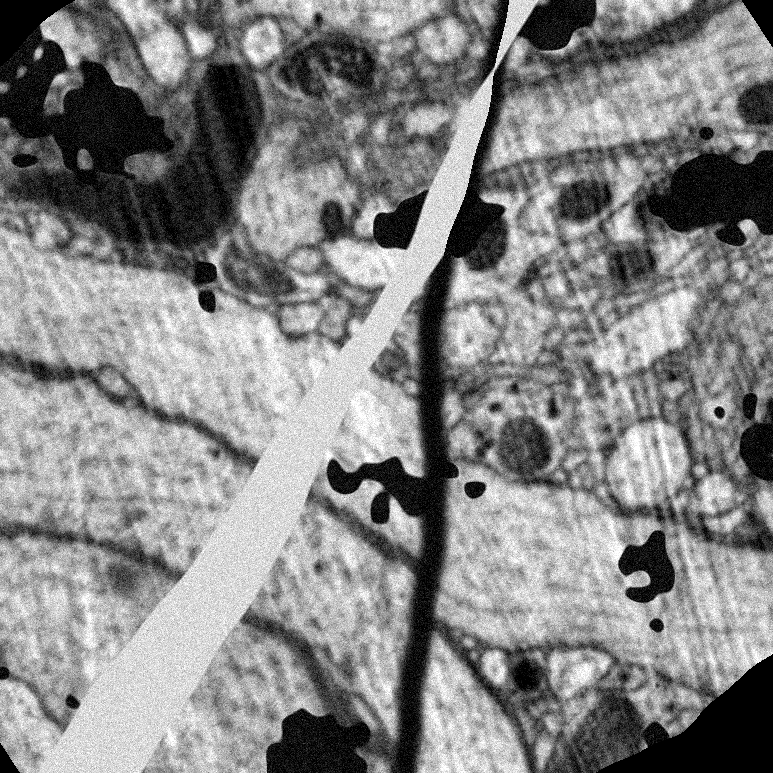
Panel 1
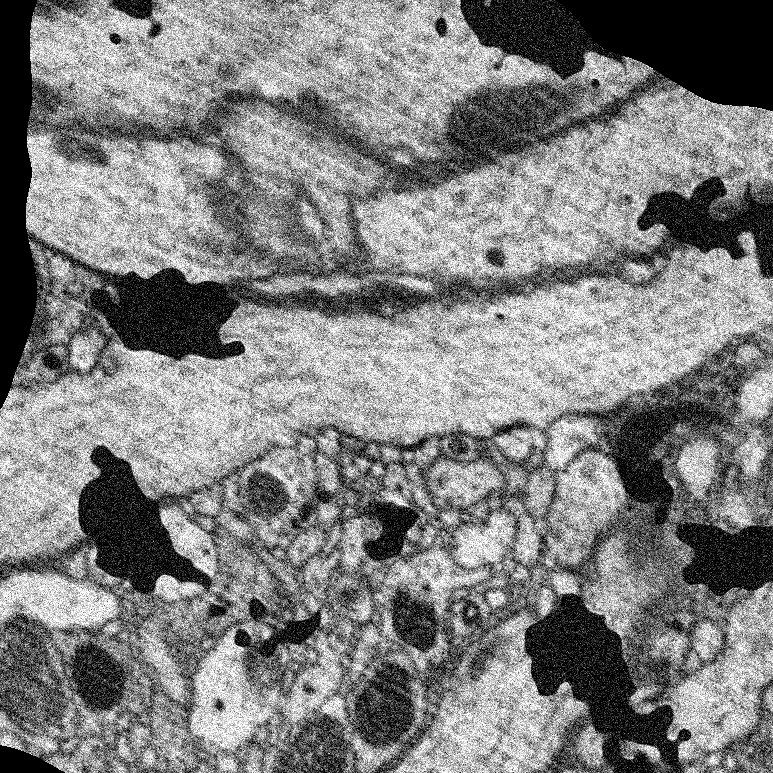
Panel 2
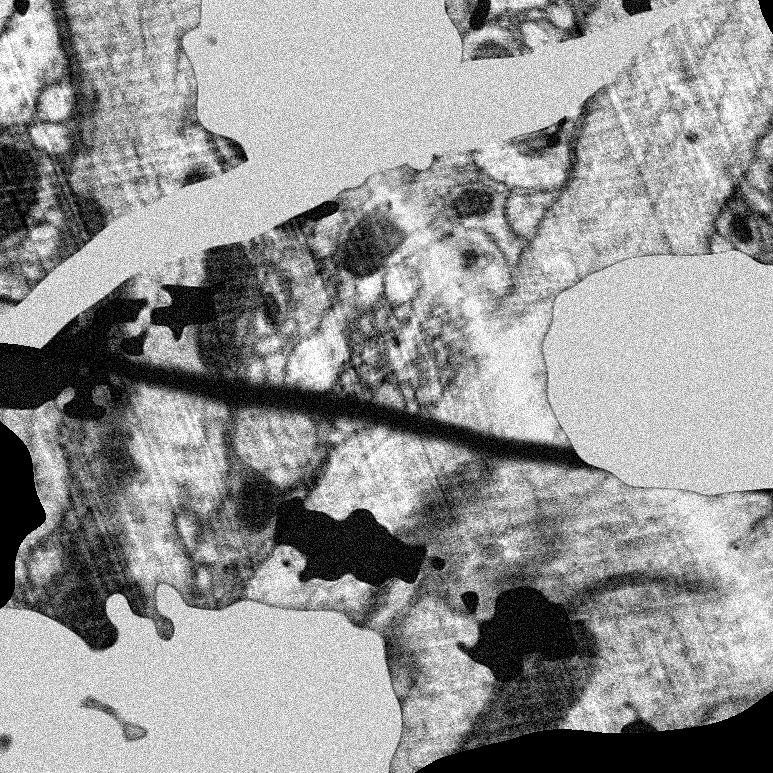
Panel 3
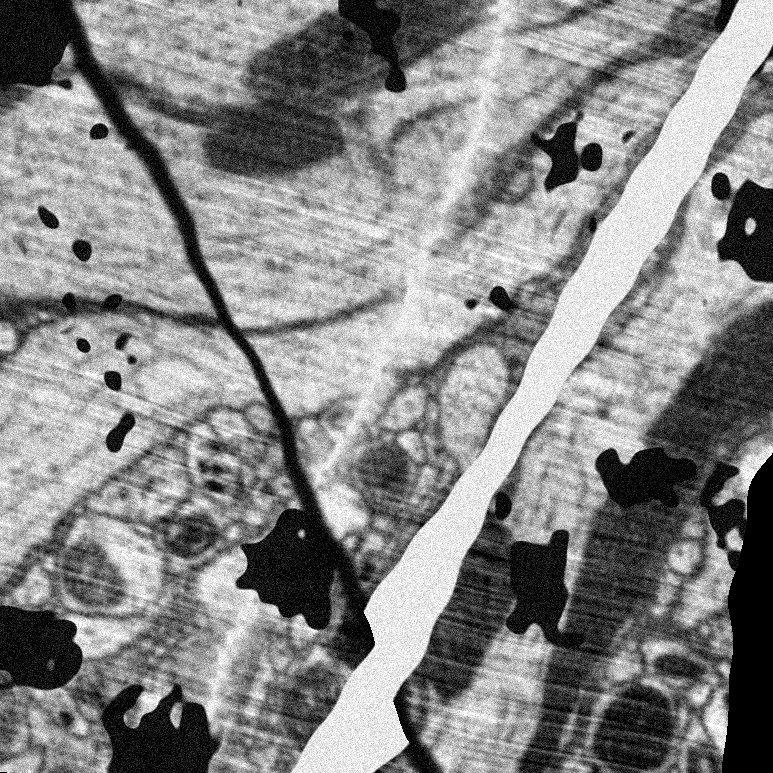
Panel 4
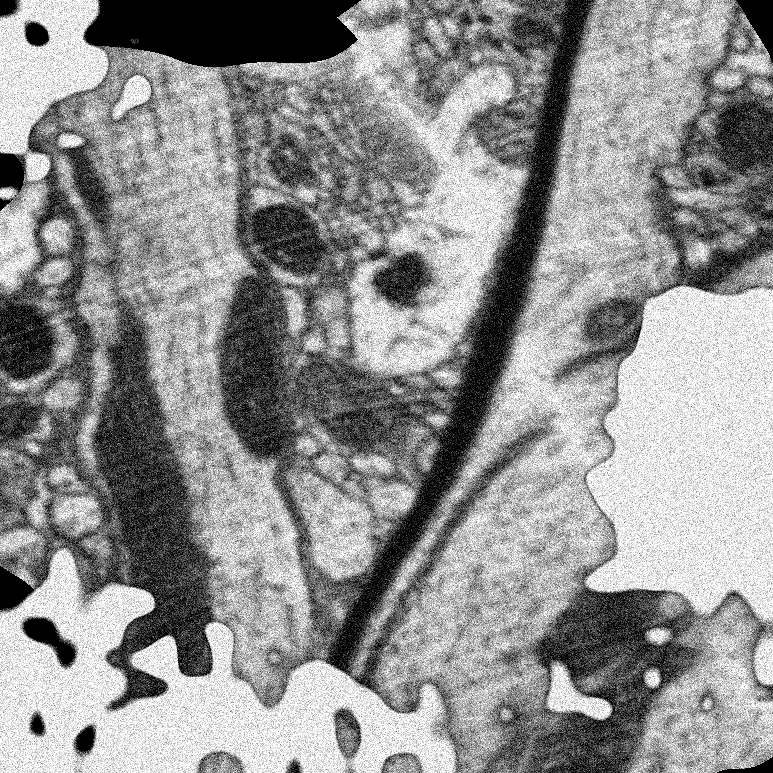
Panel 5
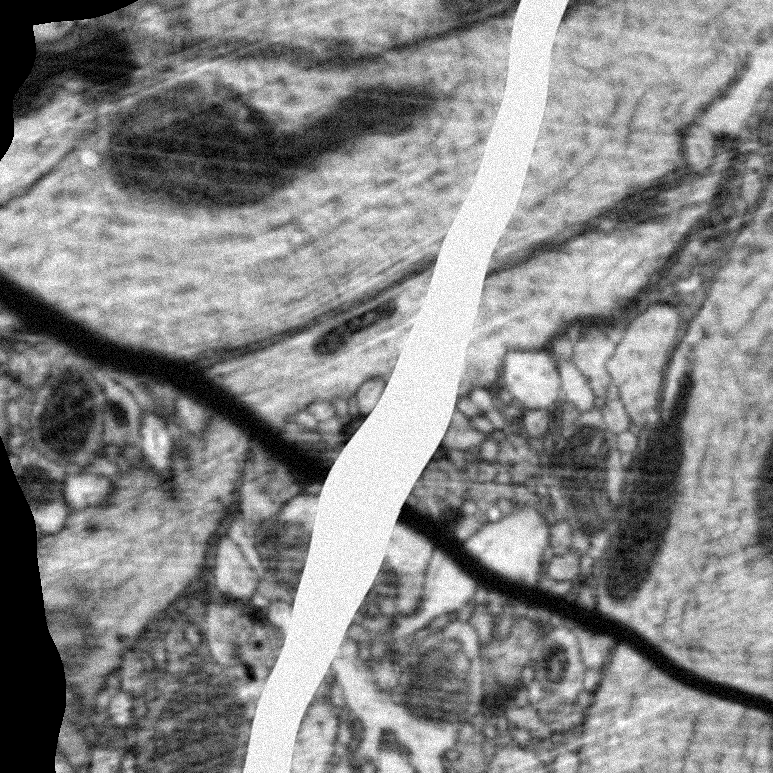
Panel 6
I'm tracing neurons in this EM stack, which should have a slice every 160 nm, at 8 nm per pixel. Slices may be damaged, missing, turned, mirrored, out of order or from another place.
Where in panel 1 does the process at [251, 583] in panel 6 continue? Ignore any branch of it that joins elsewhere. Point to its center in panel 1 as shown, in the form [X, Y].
[713, 494]

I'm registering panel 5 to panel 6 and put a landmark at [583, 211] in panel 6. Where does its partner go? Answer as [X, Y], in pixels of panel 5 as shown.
[419, 609]

